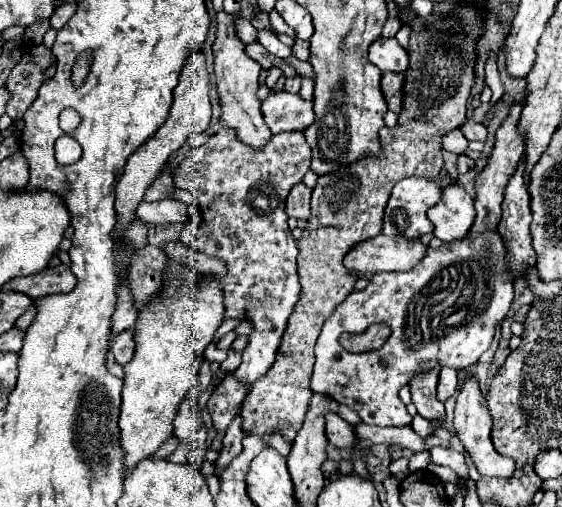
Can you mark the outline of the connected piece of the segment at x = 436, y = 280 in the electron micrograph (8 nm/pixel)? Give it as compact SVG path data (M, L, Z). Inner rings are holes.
M488 231L486 235L480 235L476 239L444 243L438 251L428 247L424 261L420 261L416 269L406 273L372 275L366 289L350 293L334 311L334 315L328 317L316 343L312 389L316 393L332 395L338 403L356 411L360 419L368 425L404 425L404 419L410 419L410 415L406 411L406 405L398 397L400 387L406 385L420 369L432 369L434 365L464 369L474 365L478 357L492 345L496 325L508 315L512 299L512 277L508 277L508 269L504 269L504 243L500 241L498 231ZM372 323L388 325L392 331L388 341L378 351L350 353L338 343L338 337L344 331L364 333Z

